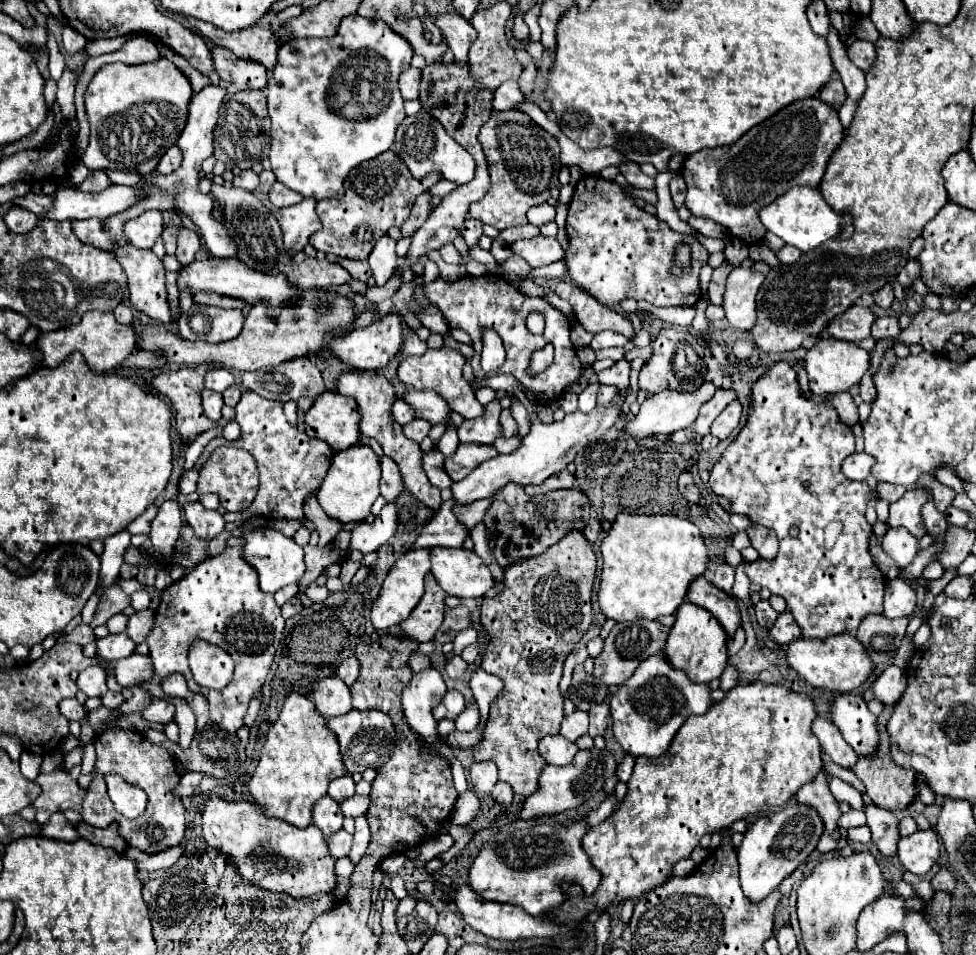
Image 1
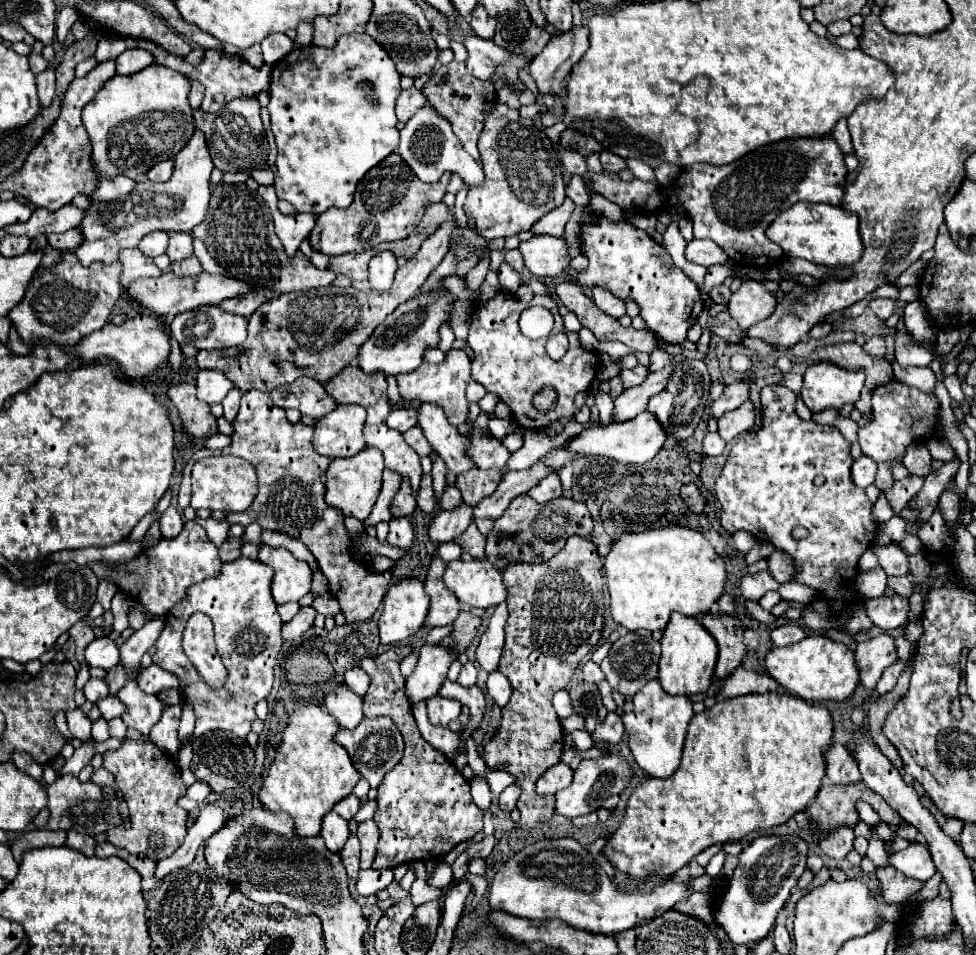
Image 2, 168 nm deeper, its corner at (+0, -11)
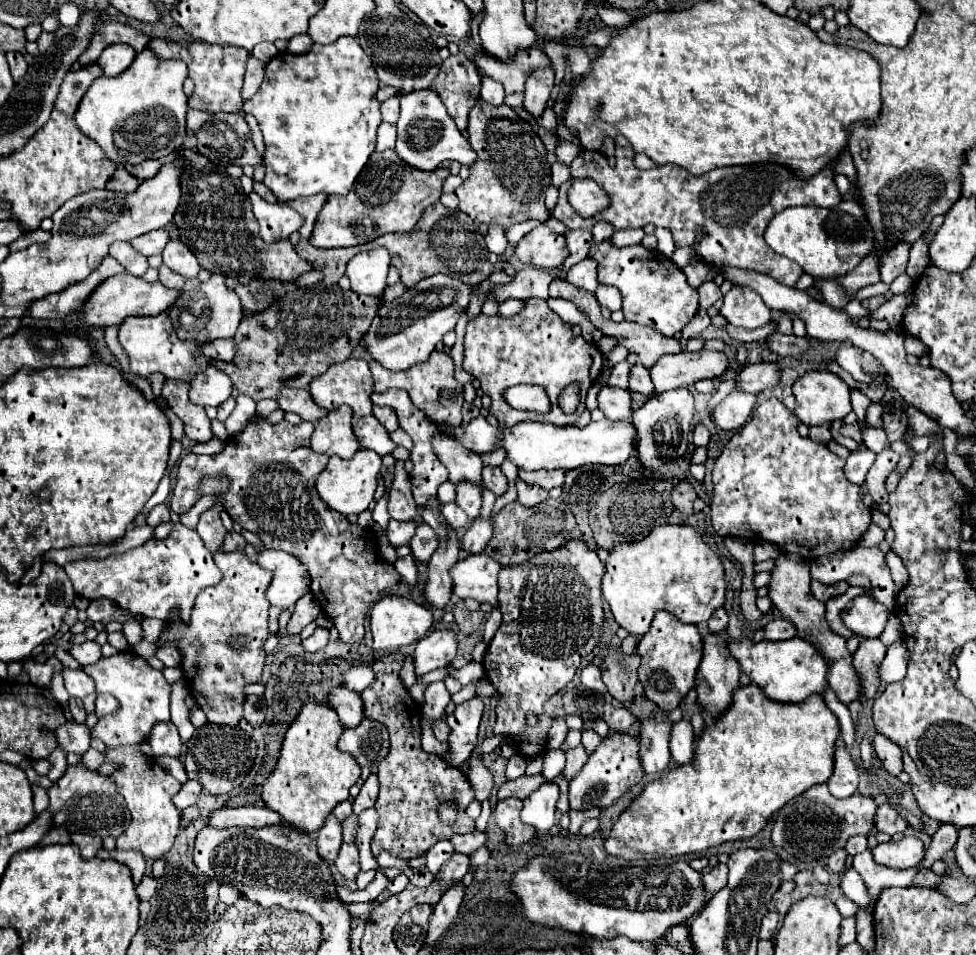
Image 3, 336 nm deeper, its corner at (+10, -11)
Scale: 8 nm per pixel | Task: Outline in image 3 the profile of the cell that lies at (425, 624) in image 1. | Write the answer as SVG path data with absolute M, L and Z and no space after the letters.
M440 506L424 508L422 520L436 530L440 544L438 550L432 554L428 562L428 580L424 586L424 600L432 604L432 608L446 608L452 596L452 582L450 582L450 568L458 562L460 542L454 528L442 516Z

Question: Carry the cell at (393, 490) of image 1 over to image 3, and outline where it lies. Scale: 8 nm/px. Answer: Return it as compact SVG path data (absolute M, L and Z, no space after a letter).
M396 460L394 470L396 474L394 474L394 482L388 498L388 512L394 520L402 520L402 522L414 520L418 514L418 506L410 492L410 476L404 470L404 462Z

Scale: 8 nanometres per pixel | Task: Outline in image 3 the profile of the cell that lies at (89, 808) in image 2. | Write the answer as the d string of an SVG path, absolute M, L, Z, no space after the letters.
M82 762L68 766L66 774L48 790L50 812L54 814L56 826L66 826L70 832L82 832L98 838L118 838L130 824L130 812L126 810L124 798L116 790L112 776L102 776L96 770L86 768Z

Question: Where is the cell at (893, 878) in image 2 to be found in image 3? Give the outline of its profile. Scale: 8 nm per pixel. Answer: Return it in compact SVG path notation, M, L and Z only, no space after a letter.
M922 870L922 872L916 876L916 880L914 880L914 886L936 888L936 886L938 886L938 882L942 882L942 878L944 878L944 876L938 876L938 874L934 874L932 870Z

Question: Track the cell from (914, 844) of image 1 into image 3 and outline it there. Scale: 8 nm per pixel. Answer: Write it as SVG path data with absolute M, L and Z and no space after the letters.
M904 836L898 842L878 844L872 856L874 862L888 868L916 868L924 858L924 844L916 836Z

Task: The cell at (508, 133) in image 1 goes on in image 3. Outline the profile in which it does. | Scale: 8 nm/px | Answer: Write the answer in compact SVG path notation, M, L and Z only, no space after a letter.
M478 100L468 116L468 140L470 140L472 148L476 150L478 158L476 158L474 166L470 168L472 170L470 178L456 188L456 196L460 200L458 208L462 212L466 212L476 222L500 224L504 228L510 228L510 226L530 220L530 218L546 222L552 216L548 212L548 208L544 206L544 192L546 192L546 186L550 186L550 182L552 182L550 164L546 160L546 148L544 148L542 140L538 138L538 134L534 132L534 126L530 122L522 120L518 116L518 112L506 104L492 106L484 100Z

